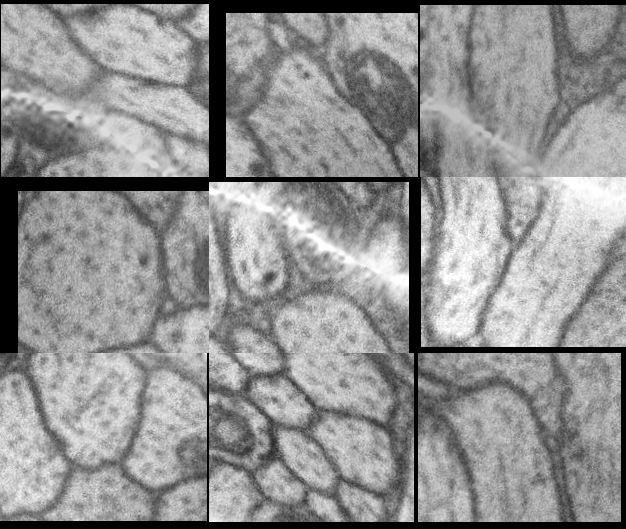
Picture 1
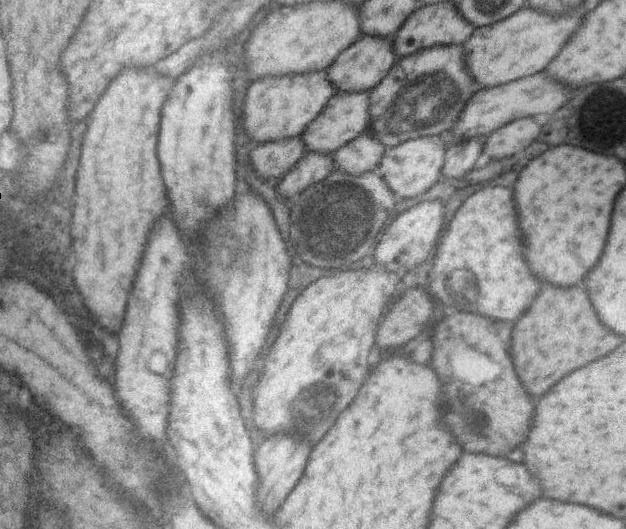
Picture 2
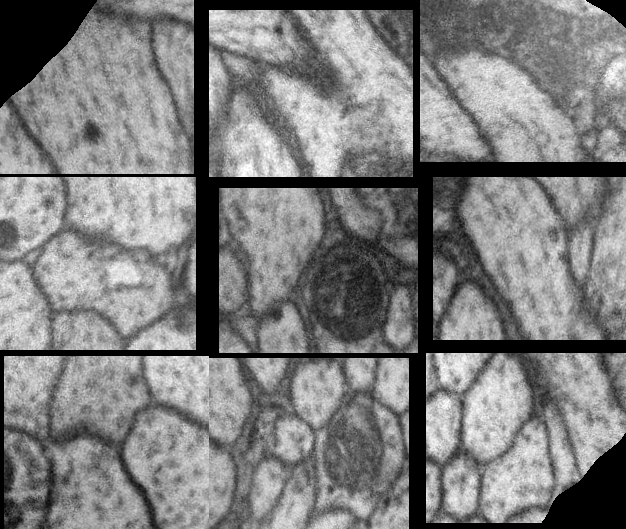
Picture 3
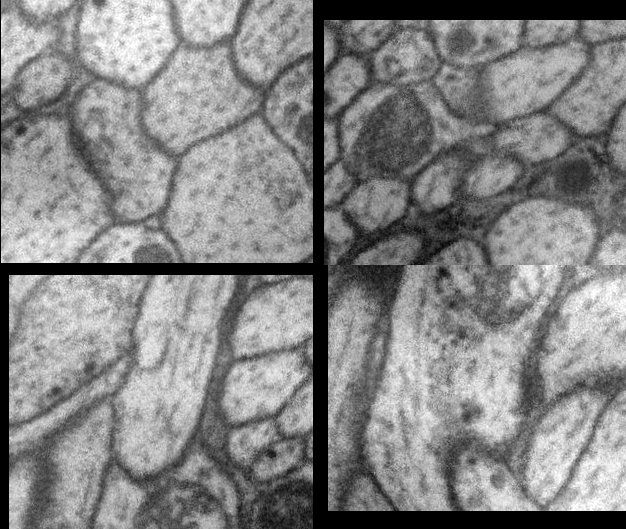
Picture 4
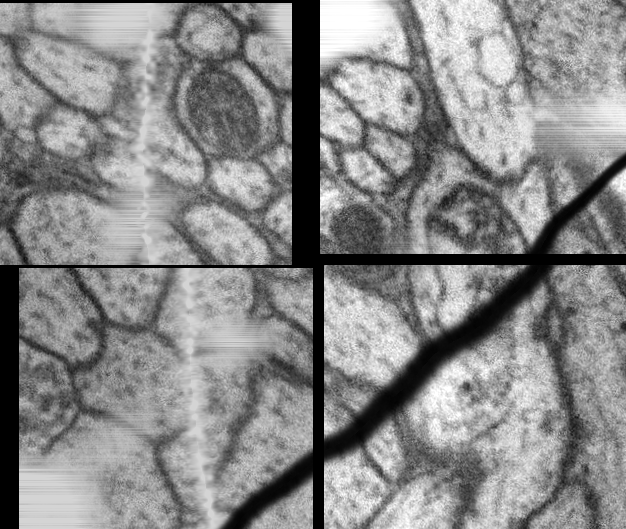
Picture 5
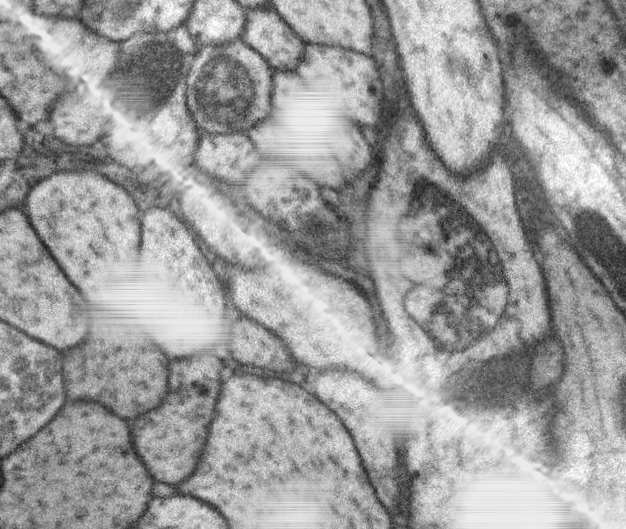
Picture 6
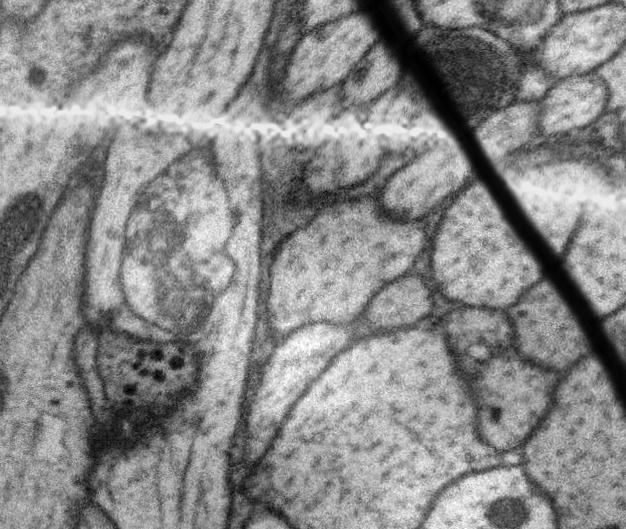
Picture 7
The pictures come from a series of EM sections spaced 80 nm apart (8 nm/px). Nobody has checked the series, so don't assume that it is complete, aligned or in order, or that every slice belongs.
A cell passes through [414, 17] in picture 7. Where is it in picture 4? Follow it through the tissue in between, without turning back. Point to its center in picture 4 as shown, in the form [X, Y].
[407, 57]

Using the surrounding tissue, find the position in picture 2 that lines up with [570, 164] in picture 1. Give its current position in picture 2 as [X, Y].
[50, 338]

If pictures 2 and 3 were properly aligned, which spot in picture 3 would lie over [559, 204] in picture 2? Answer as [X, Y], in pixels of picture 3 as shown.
[192, 457]

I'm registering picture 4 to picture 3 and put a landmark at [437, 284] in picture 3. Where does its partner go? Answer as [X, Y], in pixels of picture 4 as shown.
[239, 448]

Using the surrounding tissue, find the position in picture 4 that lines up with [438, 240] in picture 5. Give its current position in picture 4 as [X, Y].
[217, 517]

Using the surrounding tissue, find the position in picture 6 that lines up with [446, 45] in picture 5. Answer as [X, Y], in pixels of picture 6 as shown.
[416, 36]

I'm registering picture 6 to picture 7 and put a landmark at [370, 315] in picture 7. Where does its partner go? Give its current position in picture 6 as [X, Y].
[278, 354]

